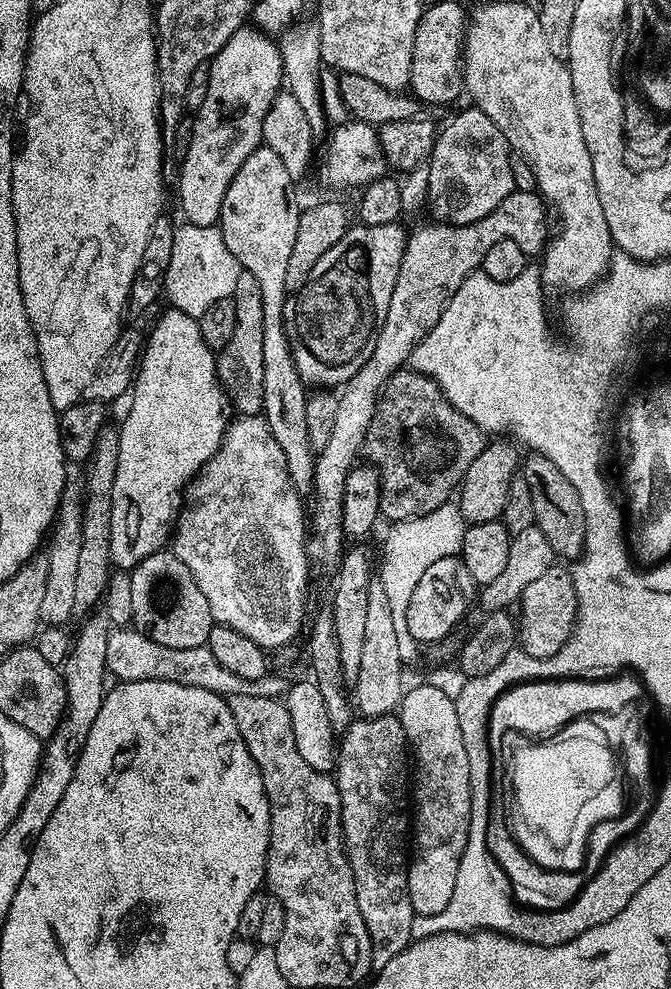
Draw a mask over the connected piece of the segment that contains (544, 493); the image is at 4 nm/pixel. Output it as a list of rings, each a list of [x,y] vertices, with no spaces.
[[[528,454],[525,460],[523,457],[522,474],[526,478],[526,486],[530,486],[530,502],[534,502],[534,527],[546,534],[546,542],[550,542],[557,557],[575,557],[583,549],[586,526],[582,502],[578,502],[574,486],[570,486],[566,474],[562,474],[550,458],[539,454]]]

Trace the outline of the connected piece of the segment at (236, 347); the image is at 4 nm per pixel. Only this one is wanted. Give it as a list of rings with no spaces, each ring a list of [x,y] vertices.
[[[241,271],[234,297],[238,310],[238,326],[234,326],[234,338],[226,342],[216,358],[216,377],[228,397],[231,407],[237,408],[240,416],[258,416],[264,410],[262,390],[262,289],[254,274]]]

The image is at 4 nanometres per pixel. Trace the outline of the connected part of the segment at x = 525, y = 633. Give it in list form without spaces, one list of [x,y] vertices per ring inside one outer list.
[[[553,566],[541,574],[521,594],[518,601],[518,644],[526,654],[534,658],[550,658],[566,646],[576,625],[576,595],[572,573],[567,567]]]

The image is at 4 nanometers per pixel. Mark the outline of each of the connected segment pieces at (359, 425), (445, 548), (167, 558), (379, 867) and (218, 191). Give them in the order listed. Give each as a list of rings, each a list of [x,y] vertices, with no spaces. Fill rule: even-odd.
[[[535,191],[511,192],[502,202],[502,206],[498,206],[498,210],[490,210],[490,214],[486,214],[486,218],[478,218],[478,222],[431,223],[424,224],[413,232],[411,229],[410,235],[404,241],[398,282],[394,282],[394,294],[390,294],[390,310],[386,310],[386,322],[382,322],[378,342],[374,342],[374,354],[370,354],[370,358],[366,358],[366,366],[362,366],[362,370],[358,370],[358,374],[354,374],[354,378],[350,378],[347,384],[339,389],[338,411],[335,414],[330,443],[325,449],[320,450],[316,457],[316,470],[311,490],[311,495],[316,496],[316,501],[312,506],[310,504],[310,556],[315,563],[317,560],[318,563],[325,564],[329,570],[339,565],[341,555],[346,548],[346,537],[342,526],[342,494],[346,490],[346,478],[350,470],[357,467],[356,455],[361,455],[368,427],[376,413],[376,404],[380,400],[381,391],[388,384],[388,379],[411,361],[412,351],[416,349],[418,342],[438,322],[438,318],[442,318],[442,310],[448,305],[451,296],[460,289],[462,282],[466,282],[466,278],[470,278],[470,274],[479,269],[482,258],[486,258],[490,246],[503,240],[513,240],[518,242],[518,246],[522,246],[524,252],[540,254],[543,253],[550,239],[550,212]]]
[[[449,502],[438,506],[438,510],[430,510],[430,514],[422,514],[409,520],[397,520],[385,534],[384,553],[378,556],[378,578],[382,582],[382,590],[386,590],[386,599],[394,617],[394,630],[398,630],[401,645],[408,646],[413,643],[406,626],[406,606],[410,606],[414,586],[418,586],[422,573],[431,564],[438,562],[438,558],[460,555],[465,527],[459,503]]]
[[[161,550],[150,554],[150,558],[142,561],[137,568],[131,569],[130,582],[134,614],[134,628],[175,649],[187,649],[207,645],[210,630],[213,626],[210,605],[198,590],[198,582],[194,582],[194,574],[186,570],[186,562],[182,562],[171,550]]]
[[[395,715],[365,716],[353,719],[351,726],[339,737],[338,751],[336,753],[336,766],[334,779],[338,786],[338,798],[340,799],[340,821],[342,822],[342,834],[344,835],[344,849],[350,862],[350,870],[354,874],[354,890],[358,898],[358,910],[362,910],[362,922],[366,922],[366,930],[370,934],[372,943],[372,972],[380,972],[390,958],[398,958],[402,950],[406,950],[412,943],[412,923],[417,916],[416,911],[410,906],[410,890],[408,889],[408,862],[409,853],[404,853],[404,839],[410,836],[410,745],[406,734],[402,730],[399,719]]]
[[[255,26],[239,28],[210,63],[209,90],[206,91],[206,100],[194,113],[192,139],[187,141],[188,154],[180,168],[180,208],[184,211],[183,219],[194,226],[213,226],[219,221],[226,190],[234,174],[238,174],[238,166],[242,166],[242,162],[246,162],[246,158],[250,158],[250,154],[261,147],[264,119],[284,84],[284,63],[277,41]]]

